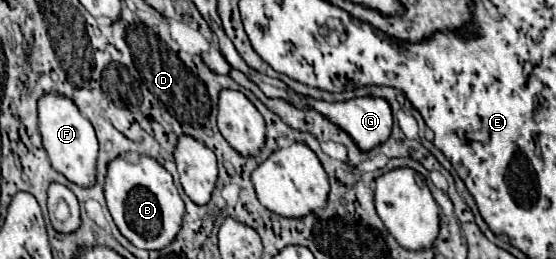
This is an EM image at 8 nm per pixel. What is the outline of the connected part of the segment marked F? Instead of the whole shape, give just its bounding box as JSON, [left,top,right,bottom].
[39,95,97,187]

